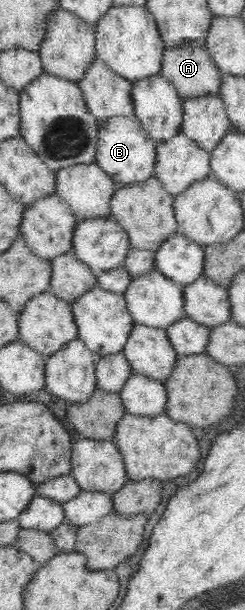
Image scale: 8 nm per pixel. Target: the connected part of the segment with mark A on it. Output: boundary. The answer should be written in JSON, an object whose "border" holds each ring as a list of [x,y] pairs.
{"border":[[[185,41],[177,46],[165,47],[161,58],[161,75],[175,88],[180,97],[217,95],[222,74],[202,42]]]}

